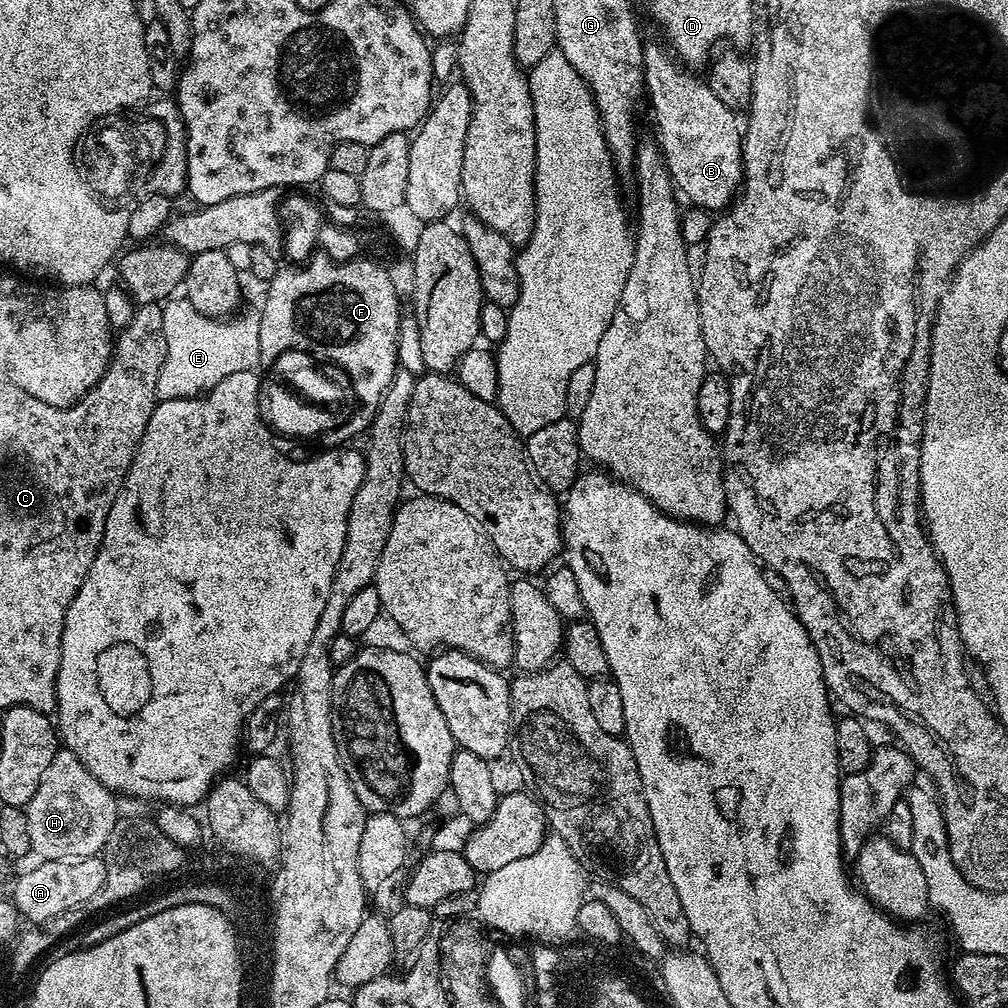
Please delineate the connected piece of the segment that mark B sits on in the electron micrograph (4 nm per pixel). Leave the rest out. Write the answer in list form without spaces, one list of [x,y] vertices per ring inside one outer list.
[[[645,43],[644,83],[647,99],[652,99],[652,116],[656,119],[655,139],[660,145],[672,183],[679,195],[689,200],[689,205],[713,214],[727,209],[737,199],[744,178],[744,142],[742,124],[736,121],[737,113],[729,109],[714,94],[703,75],[695,76],[663,43]]]

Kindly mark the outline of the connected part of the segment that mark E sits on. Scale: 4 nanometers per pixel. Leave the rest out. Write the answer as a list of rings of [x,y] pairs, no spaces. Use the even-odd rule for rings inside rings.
[[[187,298],[176,299],[169,299],[163,305],[162,330],[166,334],[166,362],[162,362],[162,370],[158,374],[156,395],[160,400],[195,398],[218,386],[222,378],[253,371],[260,364],[260,317],[255,311],[241,311],[227,318],[203,316],[194,310]]]

